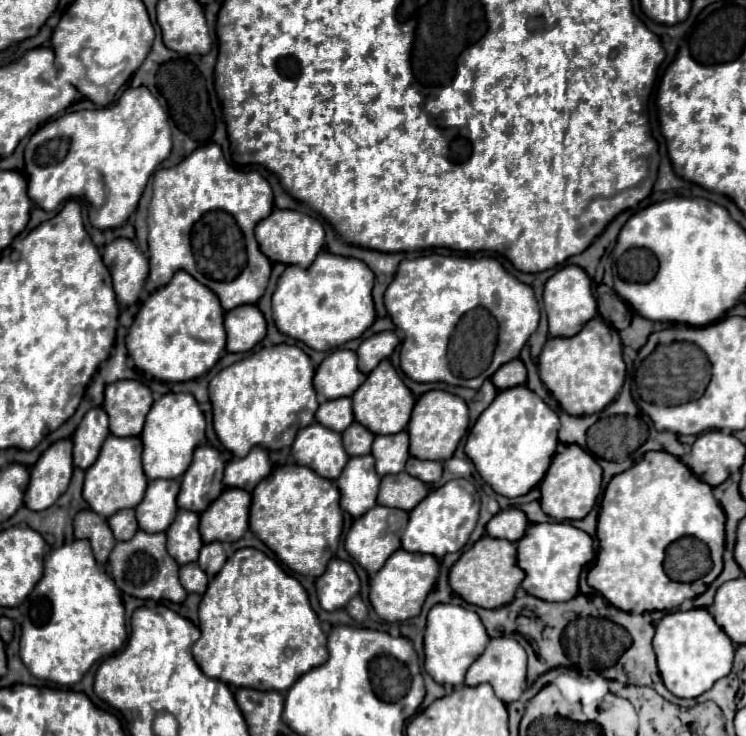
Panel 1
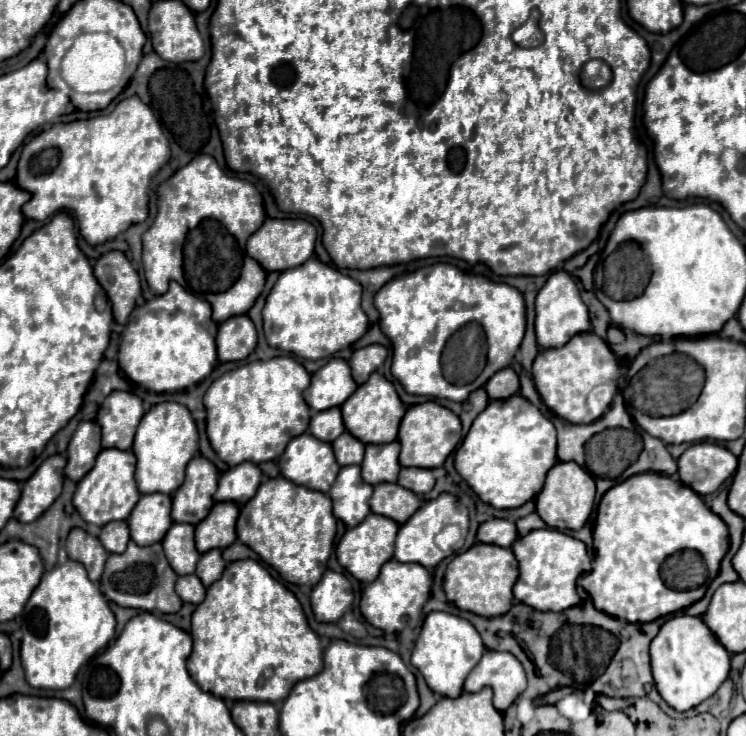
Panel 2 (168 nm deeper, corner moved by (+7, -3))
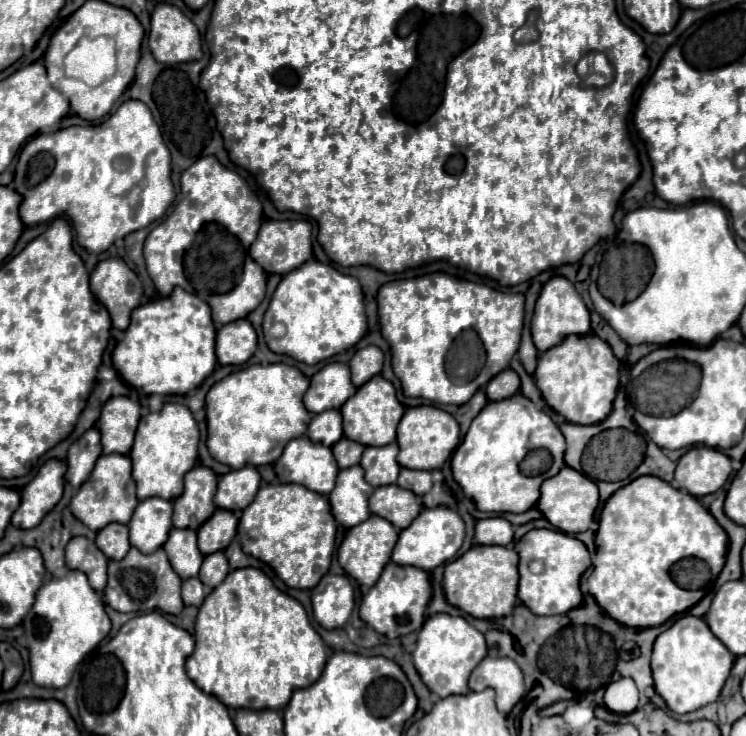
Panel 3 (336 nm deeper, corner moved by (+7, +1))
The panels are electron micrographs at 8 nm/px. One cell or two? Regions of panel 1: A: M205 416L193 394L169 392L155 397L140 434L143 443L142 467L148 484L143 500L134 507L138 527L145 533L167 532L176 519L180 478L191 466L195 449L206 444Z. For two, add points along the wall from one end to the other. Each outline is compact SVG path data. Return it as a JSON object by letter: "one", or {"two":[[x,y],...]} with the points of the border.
{"A":{"two":[[148,480],[165,477],[178,481]]}}

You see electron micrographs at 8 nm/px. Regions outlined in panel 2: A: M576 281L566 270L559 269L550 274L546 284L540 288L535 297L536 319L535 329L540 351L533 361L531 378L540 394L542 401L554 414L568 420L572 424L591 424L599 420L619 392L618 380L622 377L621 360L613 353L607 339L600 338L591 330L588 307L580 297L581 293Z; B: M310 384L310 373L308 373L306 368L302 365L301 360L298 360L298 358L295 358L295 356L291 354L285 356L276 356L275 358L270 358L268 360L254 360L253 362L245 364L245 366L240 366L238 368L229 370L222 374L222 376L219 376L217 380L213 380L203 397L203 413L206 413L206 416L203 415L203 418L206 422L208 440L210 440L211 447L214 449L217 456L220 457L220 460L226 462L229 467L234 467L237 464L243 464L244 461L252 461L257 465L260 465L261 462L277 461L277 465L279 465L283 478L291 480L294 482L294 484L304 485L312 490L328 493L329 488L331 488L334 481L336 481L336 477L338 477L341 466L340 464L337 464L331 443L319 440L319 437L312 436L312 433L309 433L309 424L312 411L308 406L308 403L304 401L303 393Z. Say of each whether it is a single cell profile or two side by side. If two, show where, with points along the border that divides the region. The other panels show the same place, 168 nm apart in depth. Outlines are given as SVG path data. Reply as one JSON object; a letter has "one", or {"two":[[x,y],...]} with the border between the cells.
{"A":{"two":[[590,330],[587,329],[576,333],[560,347],[540,349]]},"B":{"two":[[308,431],[306,430],[293,437],[287,443],[277,461]]}}

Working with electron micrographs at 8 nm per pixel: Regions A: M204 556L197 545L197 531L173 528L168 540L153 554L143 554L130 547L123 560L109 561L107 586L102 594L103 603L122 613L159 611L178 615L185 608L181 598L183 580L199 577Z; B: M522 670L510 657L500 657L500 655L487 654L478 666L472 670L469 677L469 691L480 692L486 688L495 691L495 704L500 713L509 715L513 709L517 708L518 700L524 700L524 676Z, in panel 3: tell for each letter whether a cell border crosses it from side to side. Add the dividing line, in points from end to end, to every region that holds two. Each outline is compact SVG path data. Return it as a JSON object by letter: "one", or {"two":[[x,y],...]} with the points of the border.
{"A":{"two":[[161,547],[173,571],[182,581]]},"B":"one"}

